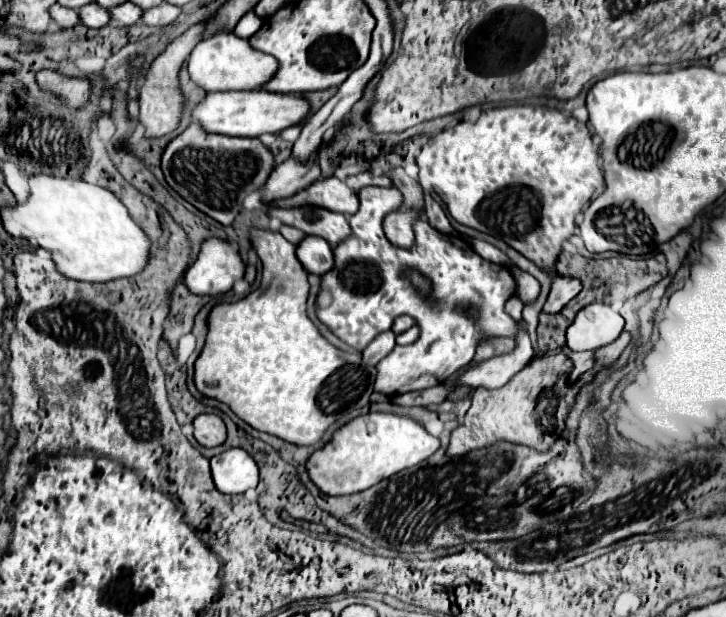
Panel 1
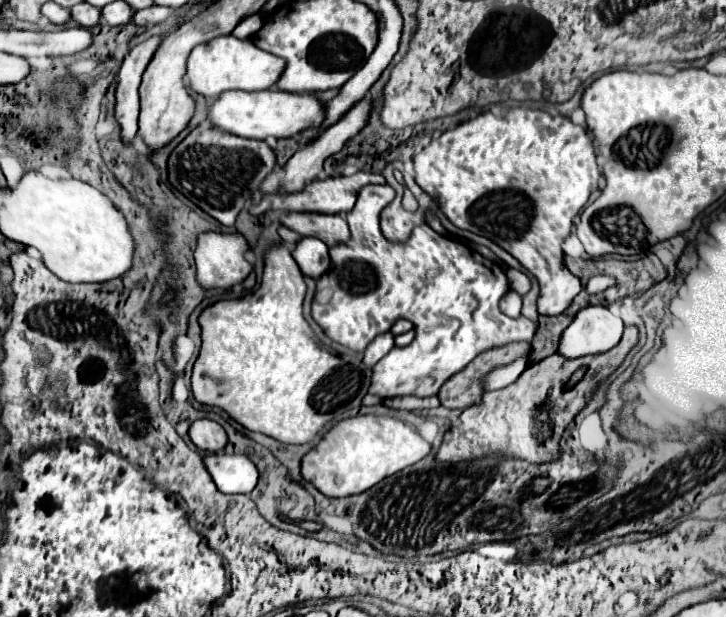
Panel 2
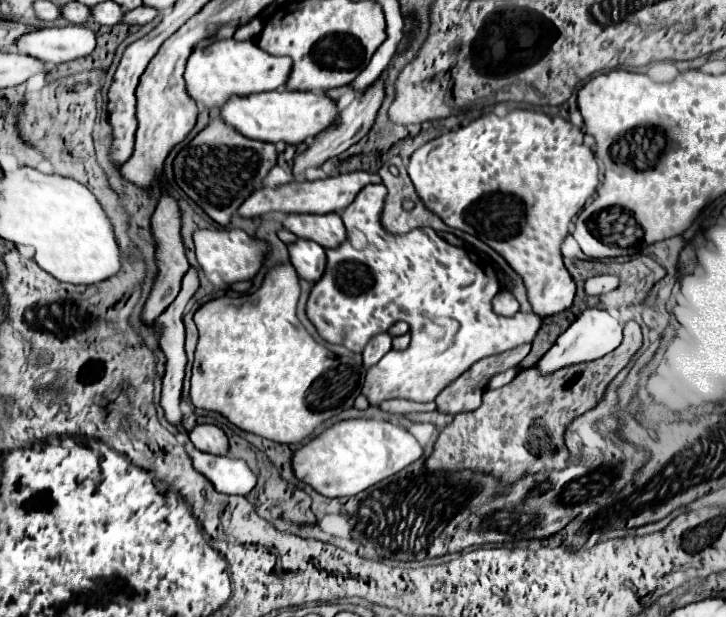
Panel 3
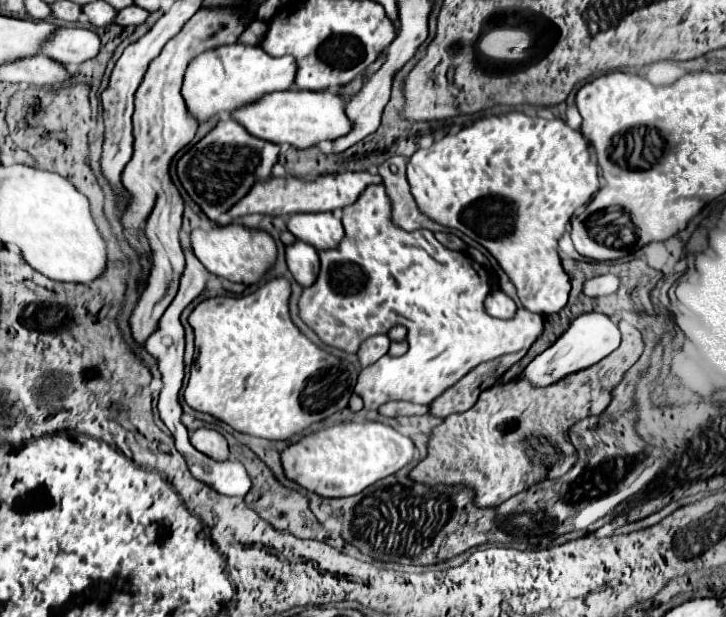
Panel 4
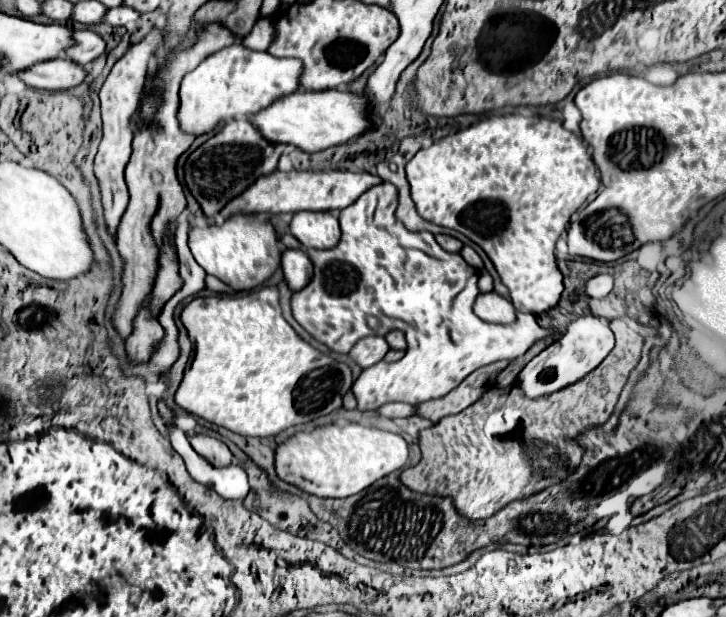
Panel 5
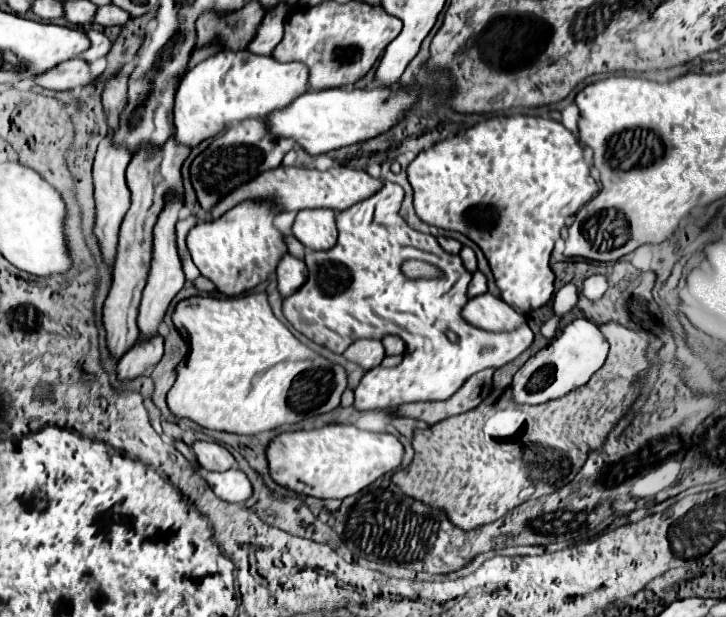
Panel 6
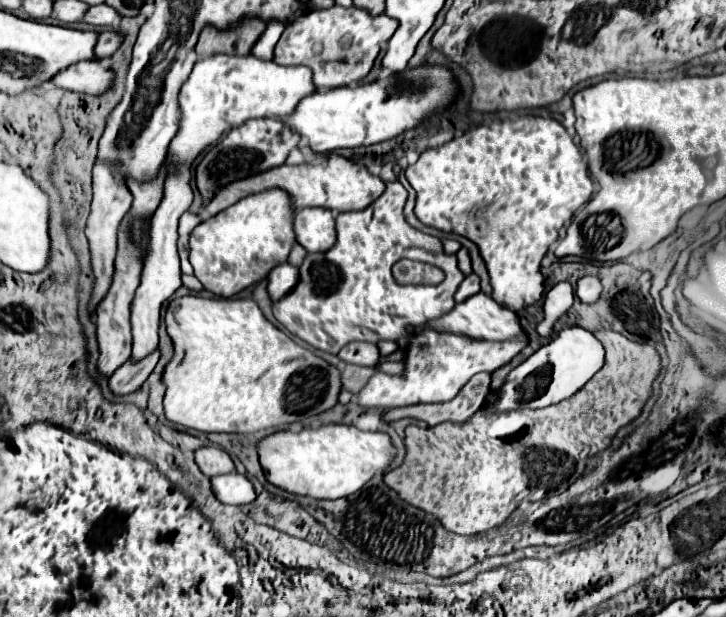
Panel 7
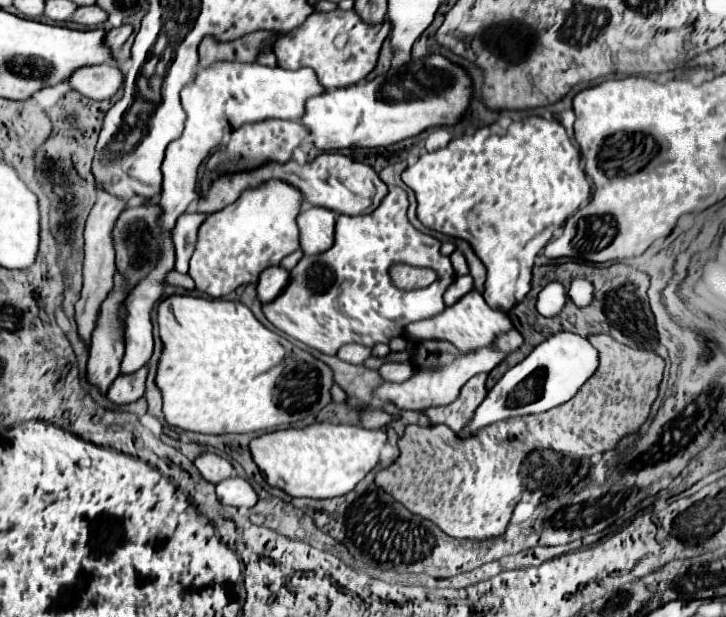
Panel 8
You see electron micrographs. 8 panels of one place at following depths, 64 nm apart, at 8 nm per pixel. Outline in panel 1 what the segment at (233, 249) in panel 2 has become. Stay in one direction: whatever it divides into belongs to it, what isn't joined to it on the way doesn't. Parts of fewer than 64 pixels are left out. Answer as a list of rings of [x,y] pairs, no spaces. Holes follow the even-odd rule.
[[[206,238],[200,246],[200,252],[198,252],[198,258],[196,262],[190,266],[190,270],[186,272],[184,276],[184,282],[186,286],[194,292],[194,294],[222,294],[222,292],[228,292],[232,288],[232,284],[240,278],[244,278],[244,272],[246,272],[246,266],[242,262],[242,256],[238,252],[238,248],[222,238]]]

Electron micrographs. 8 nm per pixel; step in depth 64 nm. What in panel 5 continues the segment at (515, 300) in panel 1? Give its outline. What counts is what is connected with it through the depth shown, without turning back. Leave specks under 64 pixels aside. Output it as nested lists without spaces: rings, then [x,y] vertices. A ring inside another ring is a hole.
[[[496,292],[480,294],[476,298],[474,312],[476,316],[480,316],[480,320],[488,320],[490,324],[508,324],[516,320],[516,308],[512,306],[512,302],[498,296]]]

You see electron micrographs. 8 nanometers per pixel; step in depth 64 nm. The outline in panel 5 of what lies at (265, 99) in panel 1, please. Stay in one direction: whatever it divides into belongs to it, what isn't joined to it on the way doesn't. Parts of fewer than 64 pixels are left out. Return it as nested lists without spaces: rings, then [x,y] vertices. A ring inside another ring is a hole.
[[[298,90],[286,98],[276,100],[266,110],[260,110],[252,116],[252,124],[260,134],[270,142],[294,144],[300,150],[312,154],[344,142],[350,142],[364,132],[374,128],[370,98],[366,94],[354,94],[344,90]]]

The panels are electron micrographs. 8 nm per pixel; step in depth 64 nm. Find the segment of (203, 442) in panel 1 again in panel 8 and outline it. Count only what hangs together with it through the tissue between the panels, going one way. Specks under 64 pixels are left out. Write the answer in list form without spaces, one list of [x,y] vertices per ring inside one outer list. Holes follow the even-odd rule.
[[[206,452],[206,454],[198,456],[194,464],[196,464],[198,472],[202,474],[202,478],[210,484],[218,484],[218,480],[226,480],[226,478],[236,476],[232,464],[214,452]]]

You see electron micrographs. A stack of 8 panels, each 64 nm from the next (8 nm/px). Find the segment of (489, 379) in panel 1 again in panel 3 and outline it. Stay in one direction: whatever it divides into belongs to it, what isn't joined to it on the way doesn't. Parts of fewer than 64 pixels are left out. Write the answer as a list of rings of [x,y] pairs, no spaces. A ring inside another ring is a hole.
[[[510,368],[510,370],[502,372],[502,374],[496,374],[496,376],[490,380],[488,388],[502,388],[502,386],[506,386],[514,376],[516,376],[516,368]]]

